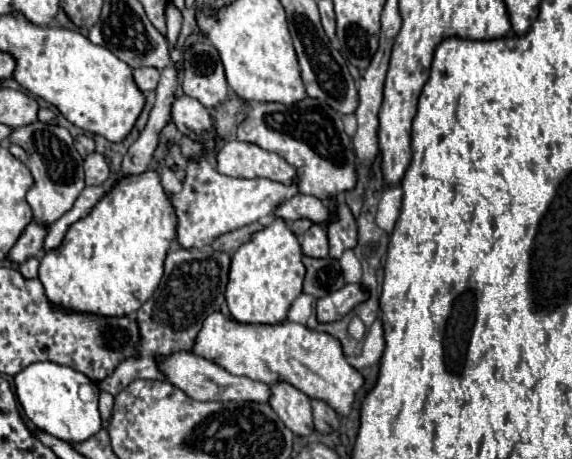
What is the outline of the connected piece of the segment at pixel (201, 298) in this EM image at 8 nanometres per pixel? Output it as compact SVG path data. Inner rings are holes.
M211 248L205 250L175 250L167 254L165 274L161 278L155 294L137 310L137 322L141 330L139 358L127 358L117 366L117 370L99 384L99 390L109 394L119 394L135 378L163 380L157 370L155 354L171 354L177 350L191 350L193 338L201 328L201 322L213 312L221 310L225 302L225 282L229 276L229 254ZM203 318L203 320L199 320Z

